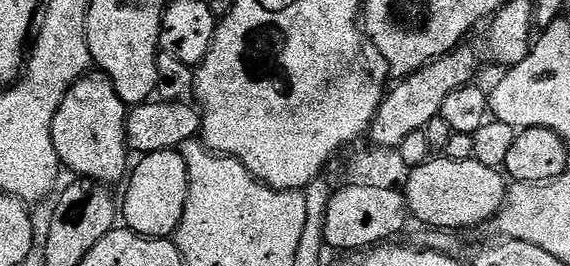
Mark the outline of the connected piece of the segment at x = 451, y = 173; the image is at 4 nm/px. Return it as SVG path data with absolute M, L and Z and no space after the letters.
M431 158L409 169L404 183L407 209L434 228L470 228L485 220L493 221L505 201L507 177L499 169L489 168L473 158L441 159Z

